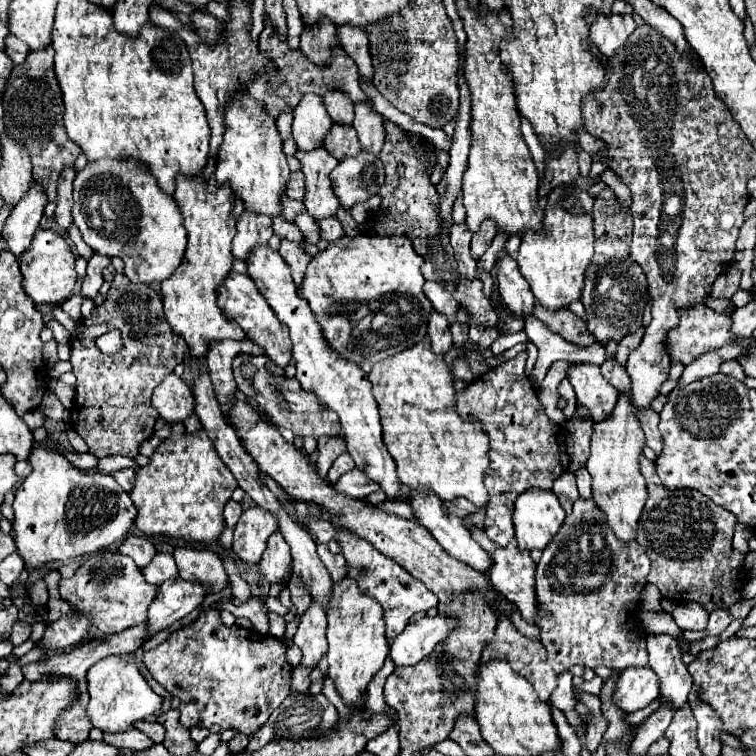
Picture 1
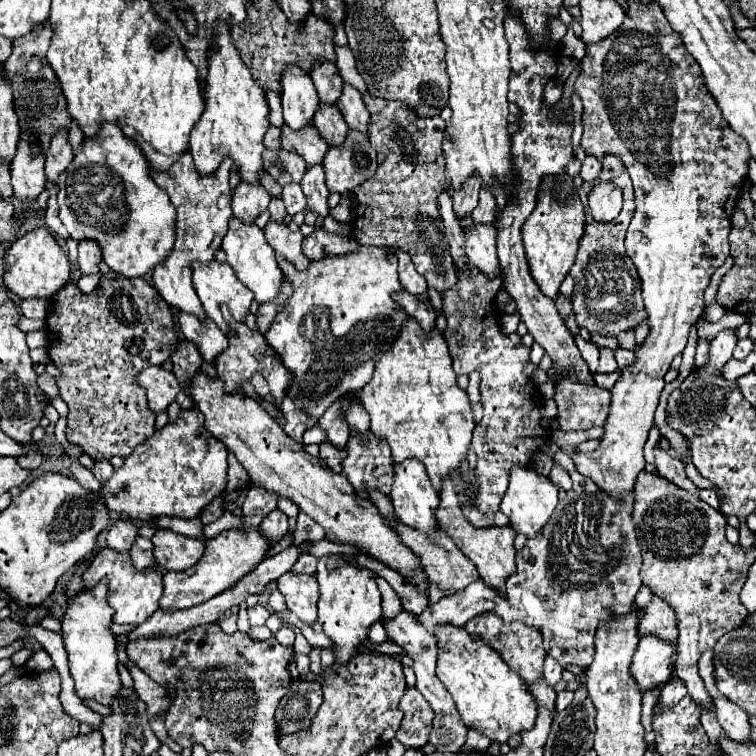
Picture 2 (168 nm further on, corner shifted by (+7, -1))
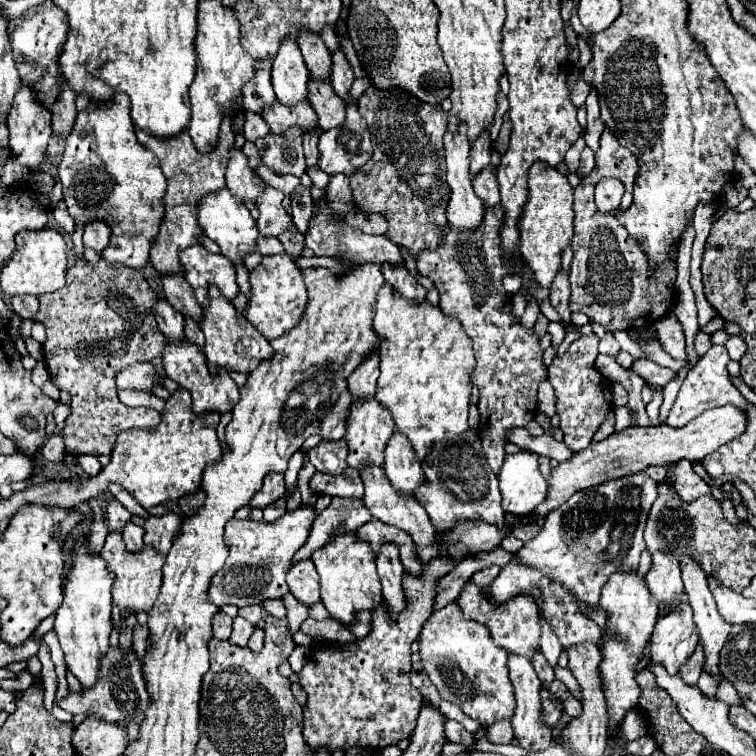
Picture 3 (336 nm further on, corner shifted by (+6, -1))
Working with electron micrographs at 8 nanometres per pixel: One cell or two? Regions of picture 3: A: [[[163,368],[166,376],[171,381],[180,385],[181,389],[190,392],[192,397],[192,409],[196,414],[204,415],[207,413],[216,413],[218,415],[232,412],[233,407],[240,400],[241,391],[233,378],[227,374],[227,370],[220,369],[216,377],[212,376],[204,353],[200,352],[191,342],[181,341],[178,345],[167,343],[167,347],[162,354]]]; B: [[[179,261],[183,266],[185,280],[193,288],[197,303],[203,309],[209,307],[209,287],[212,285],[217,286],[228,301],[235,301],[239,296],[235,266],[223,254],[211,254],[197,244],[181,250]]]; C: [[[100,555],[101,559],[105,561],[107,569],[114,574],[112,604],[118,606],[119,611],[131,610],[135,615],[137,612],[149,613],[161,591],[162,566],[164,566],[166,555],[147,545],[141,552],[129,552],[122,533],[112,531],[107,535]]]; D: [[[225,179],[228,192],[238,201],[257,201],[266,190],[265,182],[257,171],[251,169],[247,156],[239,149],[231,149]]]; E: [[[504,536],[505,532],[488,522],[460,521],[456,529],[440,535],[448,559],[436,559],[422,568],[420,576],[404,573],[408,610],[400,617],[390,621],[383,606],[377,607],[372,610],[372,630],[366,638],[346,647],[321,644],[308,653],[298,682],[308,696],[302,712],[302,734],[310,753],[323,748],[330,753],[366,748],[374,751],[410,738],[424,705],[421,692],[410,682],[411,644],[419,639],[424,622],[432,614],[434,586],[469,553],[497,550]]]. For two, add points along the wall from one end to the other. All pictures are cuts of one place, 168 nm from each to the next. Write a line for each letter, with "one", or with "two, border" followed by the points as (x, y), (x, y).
A: one
B: one
C: one
D: one
E: one

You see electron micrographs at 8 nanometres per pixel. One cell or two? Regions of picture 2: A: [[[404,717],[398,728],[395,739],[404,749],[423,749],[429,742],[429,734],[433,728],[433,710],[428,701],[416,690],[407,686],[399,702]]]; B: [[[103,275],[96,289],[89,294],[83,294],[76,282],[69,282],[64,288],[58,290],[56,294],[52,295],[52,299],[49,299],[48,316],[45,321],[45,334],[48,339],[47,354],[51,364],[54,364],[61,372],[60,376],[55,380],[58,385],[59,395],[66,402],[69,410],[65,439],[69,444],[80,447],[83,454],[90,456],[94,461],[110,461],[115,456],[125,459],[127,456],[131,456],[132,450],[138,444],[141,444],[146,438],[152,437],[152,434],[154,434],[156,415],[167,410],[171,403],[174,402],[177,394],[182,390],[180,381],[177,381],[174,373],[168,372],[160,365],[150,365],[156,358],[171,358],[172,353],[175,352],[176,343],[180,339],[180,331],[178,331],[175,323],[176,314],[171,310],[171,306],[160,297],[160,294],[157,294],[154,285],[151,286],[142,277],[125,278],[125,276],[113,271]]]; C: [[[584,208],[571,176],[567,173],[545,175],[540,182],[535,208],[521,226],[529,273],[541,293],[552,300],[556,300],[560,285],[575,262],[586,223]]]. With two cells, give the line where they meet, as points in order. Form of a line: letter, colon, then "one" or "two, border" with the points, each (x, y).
A: one
B: two, border (151, 365), (145, 367), (135, 377), (135, 381), (144, 389), (148, 406), (157, 414)
C: one

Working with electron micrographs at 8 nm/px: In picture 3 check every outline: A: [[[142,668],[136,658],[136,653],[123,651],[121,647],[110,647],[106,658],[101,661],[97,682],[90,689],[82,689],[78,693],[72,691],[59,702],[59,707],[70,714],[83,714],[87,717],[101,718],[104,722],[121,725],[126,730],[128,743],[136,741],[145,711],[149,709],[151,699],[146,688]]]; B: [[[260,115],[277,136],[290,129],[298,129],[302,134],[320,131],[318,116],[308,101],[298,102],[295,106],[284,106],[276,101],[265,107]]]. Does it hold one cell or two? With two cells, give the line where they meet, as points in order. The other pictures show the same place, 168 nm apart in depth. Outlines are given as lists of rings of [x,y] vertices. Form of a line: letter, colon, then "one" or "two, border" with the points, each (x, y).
A: one
B: one

